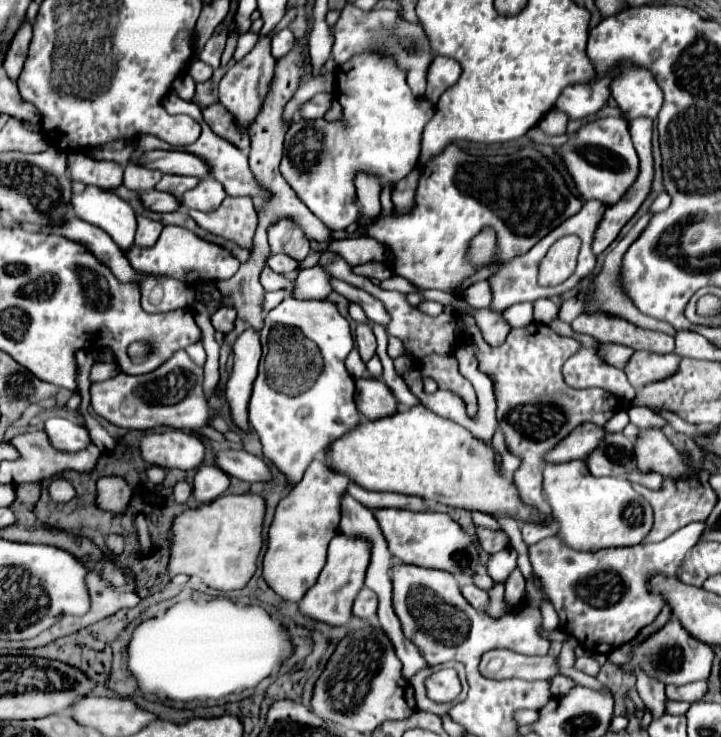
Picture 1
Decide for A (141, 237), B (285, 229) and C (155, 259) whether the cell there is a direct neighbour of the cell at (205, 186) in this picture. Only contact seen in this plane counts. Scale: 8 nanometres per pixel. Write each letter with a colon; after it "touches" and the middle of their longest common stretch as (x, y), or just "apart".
A: apart
B: apart
C: apart

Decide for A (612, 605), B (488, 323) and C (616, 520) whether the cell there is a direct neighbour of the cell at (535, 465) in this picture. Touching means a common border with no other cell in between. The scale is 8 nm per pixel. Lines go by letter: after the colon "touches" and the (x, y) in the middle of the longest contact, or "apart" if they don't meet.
A: touches (543, 538)
B: touches (487, 340)
C: touches (548, 501)

